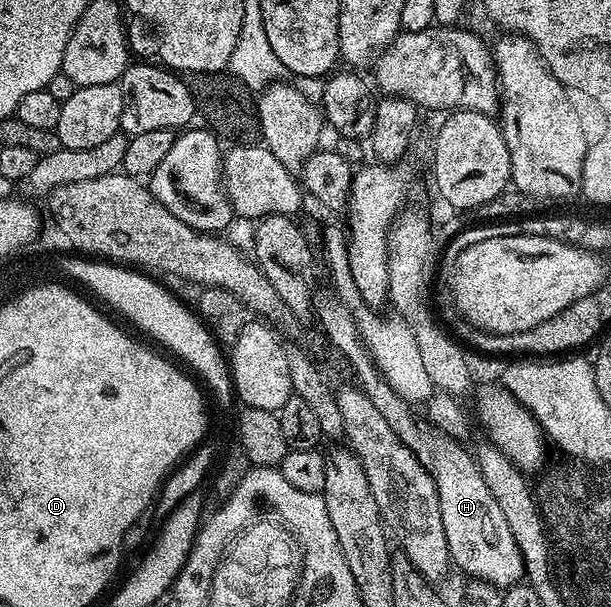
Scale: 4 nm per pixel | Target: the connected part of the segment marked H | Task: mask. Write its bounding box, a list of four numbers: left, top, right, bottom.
[314,290,525,589]

